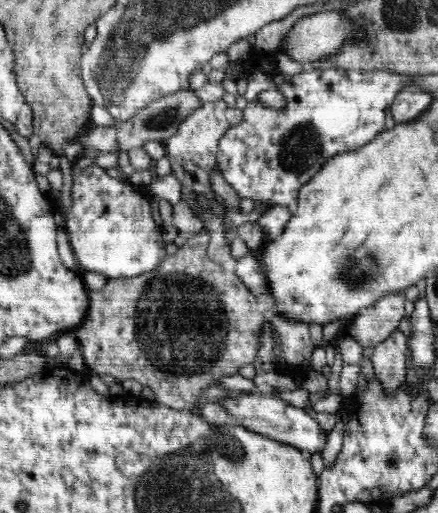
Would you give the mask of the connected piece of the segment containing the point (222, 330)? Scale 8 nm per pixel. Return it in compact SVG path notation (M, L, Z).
M207 230L200 231L193 237L186 240L182 247L172 255L167 255L155 270L131 278L108 279L105 287L101 290L88 291L88 309L83 322L79 328L73 330L72 334L77 340L85 366L93 374L115 377L115 381L121 384L128 379L135 379L144 388L150 388L155 393L155 401L171 409L188 411L189 413L201 416L201 411L196 408L196 400L203 390L213 386L222 377L233 376L239 373L239 369L252 364L260 352L260 335L264 332L264 305L250 291L250 288L235 273L231 265L223 265L209 260L207 249L209 244L209 233Z

